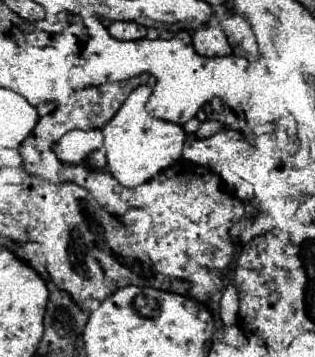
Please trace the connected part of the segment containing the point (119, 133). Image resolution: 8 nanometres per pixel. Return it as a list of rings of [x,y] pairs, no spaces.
[[[147,85],[135,87],[127,101],[121,105],[121,109],[115,113],[115,117],[103,127],[105,135],[105,157],[111,169],[111,175],[125,187],[141,185],[143,181],[153,179],[157,173],[161,173],[165,167],[181,159],[181,151],[187,139],[187,133],[181,125],[155,119],[147,113],[147,97],[151,95],[151,89]]]

